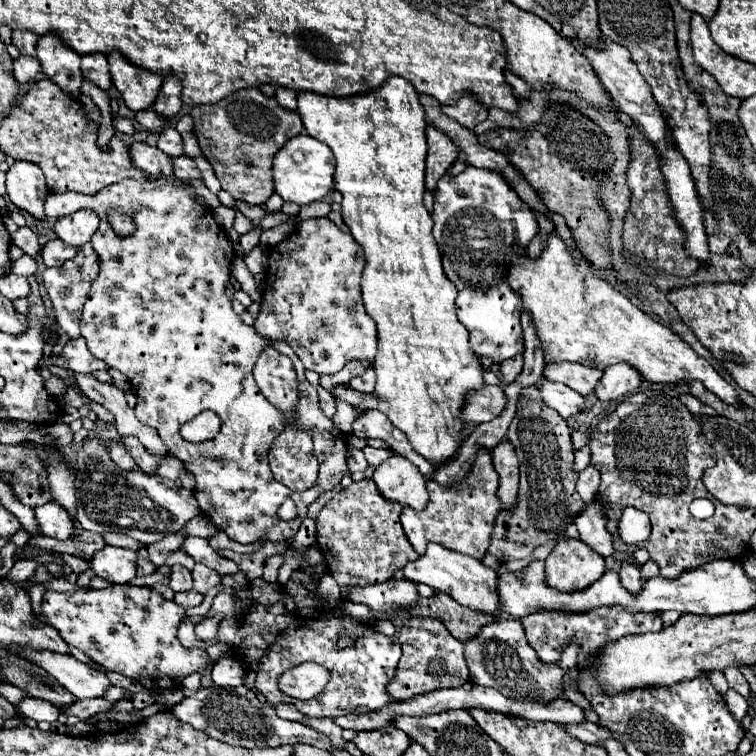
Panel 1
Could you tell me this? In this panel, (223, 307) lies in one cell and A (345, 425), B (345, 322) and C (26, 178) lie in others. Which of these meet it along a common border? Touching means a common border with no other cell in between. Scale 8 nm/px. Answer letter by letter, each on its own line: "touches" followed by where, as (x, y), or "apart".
A: touches (337, 427)
B: touches (292, 351)
C: touches (44, 205)

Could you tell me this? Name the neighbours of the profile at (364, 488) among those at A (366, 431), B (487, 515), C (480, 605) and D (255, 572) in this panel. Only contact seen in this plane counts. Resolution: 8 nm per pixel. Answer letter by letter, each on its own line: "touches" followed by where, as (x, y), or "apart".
A: apart
B: touches (404, 533)
C: touches (410, 562)
D: apart

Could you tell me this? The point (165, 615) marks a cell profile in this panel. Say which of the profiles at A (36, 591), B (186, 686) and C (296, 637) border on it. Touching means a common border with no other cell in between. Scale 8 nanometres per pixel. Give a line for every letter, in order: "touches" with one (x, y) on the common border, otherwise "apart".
A: touches (41, 605)
B: touches (187, 676)
C: touches (179, 639)

